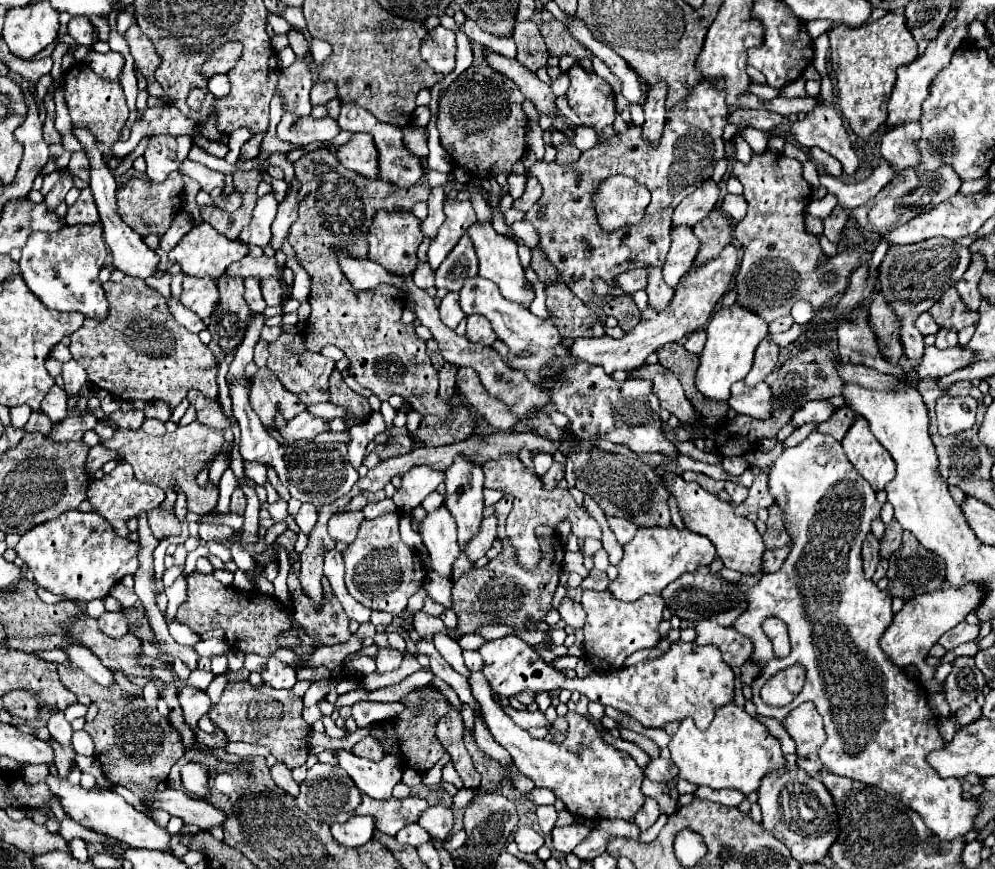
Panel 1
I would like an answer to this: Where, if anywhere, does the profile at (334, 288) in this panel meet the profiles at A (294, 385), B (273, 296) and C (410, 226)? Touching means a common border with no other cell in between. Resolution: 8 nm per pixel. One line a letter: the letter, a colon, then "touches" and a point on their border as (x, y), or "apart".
A: touches (306, 346)
B: apart
C: touches (371, 223)

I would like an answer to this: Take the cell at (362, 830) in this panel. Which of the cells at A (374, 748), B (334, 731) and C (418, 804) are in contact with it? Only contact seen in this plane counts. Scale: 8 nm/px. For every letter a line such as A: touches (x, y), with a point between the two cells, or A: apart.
A: apart
B: apart
C: touches (371, 818)

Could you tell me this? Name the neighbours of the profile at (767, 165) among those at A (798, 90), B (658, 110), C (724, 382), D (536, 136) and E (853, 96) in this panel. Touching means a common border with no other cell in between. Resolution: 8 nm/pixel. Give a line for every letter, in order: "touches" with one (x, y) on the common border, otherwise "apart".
A: apart
B: apart
C: touches (752, 312)
D: apart
E: apart

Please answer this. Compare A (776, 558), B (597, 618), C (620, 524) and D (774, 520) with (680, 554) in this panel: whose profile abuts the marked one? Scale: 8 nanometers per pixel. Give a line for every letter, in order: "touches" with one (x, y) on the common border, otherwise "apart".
A: apart
B: touches (631, 601)
C: touches (632, 538)
D: apart

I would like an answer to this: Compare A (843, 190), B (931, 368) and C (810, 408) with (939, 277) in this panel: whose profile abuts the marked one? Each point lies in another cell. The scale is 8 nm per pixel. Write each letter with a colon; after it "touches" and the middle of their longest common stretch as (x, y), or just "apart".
A: apart
B: touches (920, 357)
C: apart

